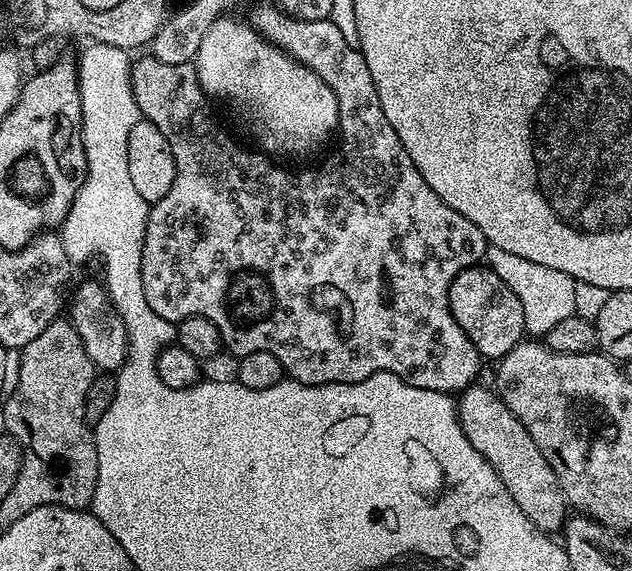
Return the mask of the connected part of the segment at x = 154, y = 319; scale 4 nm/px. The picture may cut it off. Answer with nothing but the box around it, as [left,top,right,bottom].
[59,41,174,338]

